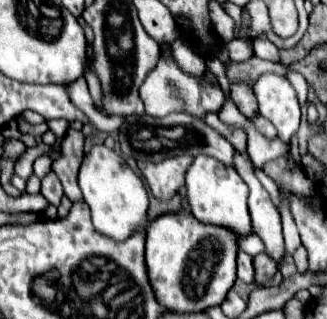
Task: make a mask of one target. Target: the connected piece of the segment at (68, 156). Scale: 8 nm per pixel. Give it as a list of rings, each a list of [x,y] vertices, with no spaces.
[[[68,128],[64,134],[64,140],[60,142],[58,152],[60,152],[60,156],[52,162],[52,170],[60,178],[60,182],[64,186],[64,194],[70,200],[80,200],[82,192],[80,192],[76,176],[78,176],[78,168],[80,168],[82,156],[84,156],[84,134],[80,130]]]

